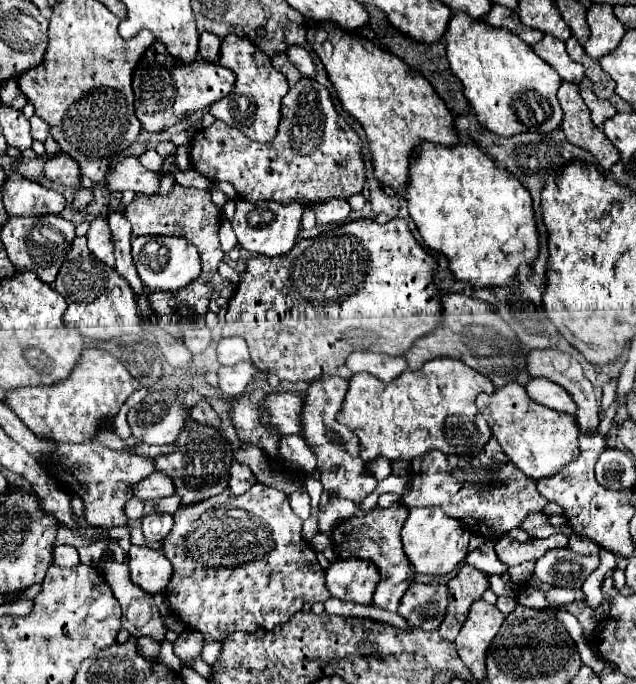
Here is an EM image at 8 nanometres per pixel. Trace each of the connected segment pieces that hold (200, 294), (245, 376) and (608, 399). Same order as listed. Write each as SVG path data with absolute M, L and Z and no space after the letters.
M197 278L187 288L171 294L171 292L151 292L151 308L155 308L155 316L159 316L159 328L183 340L183 332L191 328L205 326L205 314L209 310L209 300L213 288L205 278Z
M243 362L235 366L221 366L217 372L219 390L227 396L241 396L247 390L247 384L255 372L257 370L251 362Z
M611 380L609 384L605 384L605 388L603 388L603 398L601 398L601 414L605 414L607 408L609 408L609 406L613 404L613 400L617 398L615 388L617 388L617 382L615 382L615 380Z

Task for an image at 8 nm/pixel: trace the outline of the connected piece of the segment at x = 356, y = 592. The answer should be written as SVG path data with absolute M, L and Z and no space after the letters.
M337 560L327 570L327 588L331 596L355 604L369 604L377 582L379 572L375 564L367 560Z

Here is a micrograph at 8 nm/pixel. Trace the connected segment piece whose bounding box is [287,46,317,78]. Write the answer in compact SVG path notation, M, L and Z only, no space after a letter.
M291 46L291 48L287 50L287 54L289 54L289 60L299 68L299 72L303 72L303 76L315 78L317 68L315 68L315 62L313 62L311 54L309 54L305 48L301 48L301 46Z

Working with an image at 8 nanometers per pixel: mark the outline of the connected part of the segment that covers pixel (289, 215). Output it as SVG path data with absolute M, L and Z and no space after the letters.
M237 198L235 200L235 216L231 220L235 236L239 240L239 244L253 252L253 254L263 254L263 256L281 256L287 254L293 244L295 238L299 234L299 226L301 226L301 216L305 210L309 210L311 204L279 204L275 200L257 200L255 204L251 204L249 200Z

